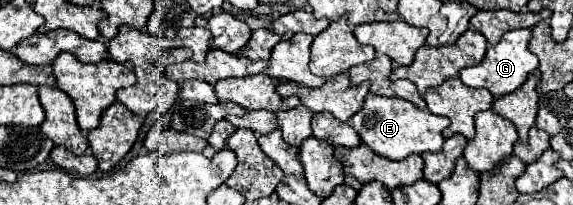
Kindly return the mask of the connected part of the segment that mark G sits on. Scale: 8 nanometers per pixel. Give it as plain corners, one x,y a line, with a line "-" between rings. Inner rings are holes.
510,30
510,32
506,32
506,36
502,36
502,40
498,44
488,48
488,52
486,52
486,56
480,64
464,68
458,74
460,80
470,88
490,90
494,98
500,98
502,94
514,92
528,78
528,74
538,68
538,58
528,50
528,40
530,40
530,30

